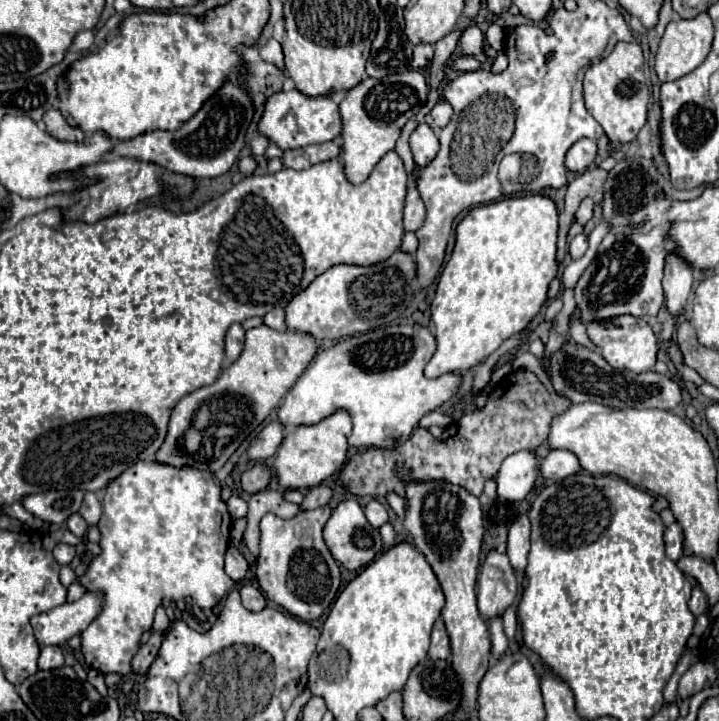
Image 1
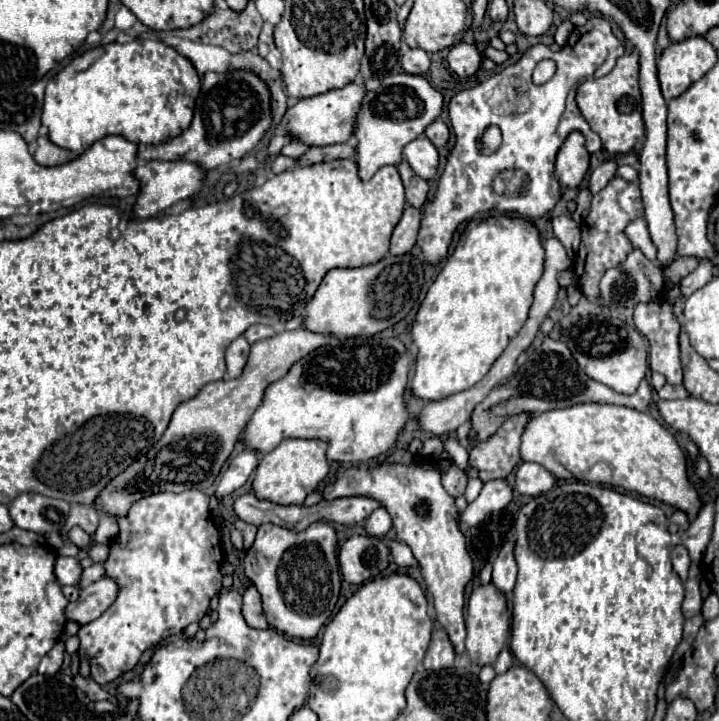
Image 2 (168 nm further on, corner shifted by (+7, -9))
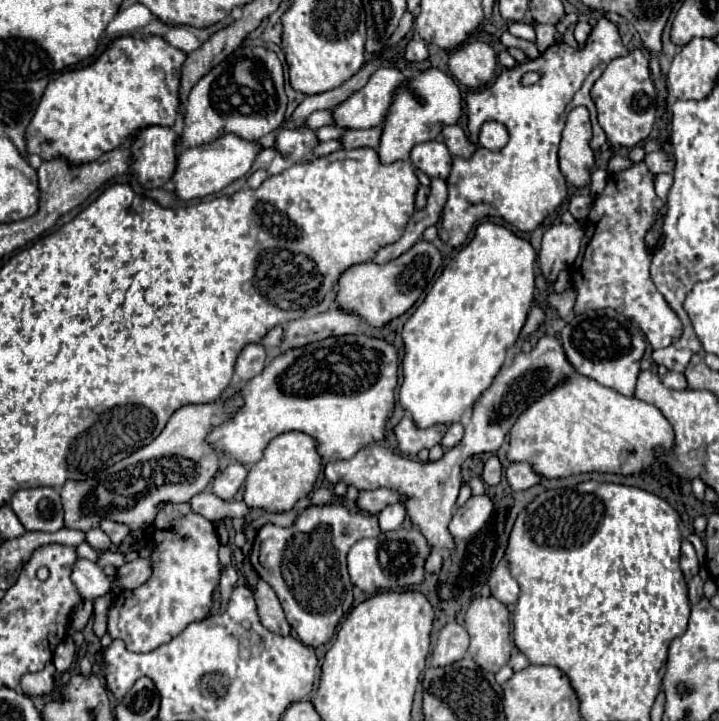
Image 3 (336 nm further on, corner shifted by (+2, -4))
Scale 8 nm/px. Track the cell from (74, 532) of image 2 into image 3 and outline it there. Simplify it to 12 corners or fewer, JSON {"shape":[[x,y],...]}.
{"shape":[[101,528],[87,532],[89,546],[99,552],[111,548],[111,540]]}

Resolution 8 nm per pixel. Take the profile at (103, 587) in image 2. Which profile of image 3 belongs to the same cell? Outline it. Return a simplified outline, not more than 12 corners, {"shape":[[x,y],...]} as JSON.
{"shape":[[137,558],[119,568],[115,580],[123,590],[135,590],[149,580],[151,558]]}

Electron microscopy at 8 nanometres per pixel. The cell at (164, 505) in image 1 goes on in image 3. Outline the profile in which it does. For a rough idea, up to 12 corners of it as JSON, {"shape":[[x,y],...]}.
{"shape":[[165,504],[153,576],[107,632],[151,652],[203,620],[221,574],[215,528]]}

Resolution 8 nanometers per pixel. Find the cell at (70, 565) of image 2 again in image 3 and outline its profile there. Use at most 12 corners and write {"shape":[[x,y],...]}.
{"shape":[[83,558],[71,580],[83,600],[111,590],[103,568]]}

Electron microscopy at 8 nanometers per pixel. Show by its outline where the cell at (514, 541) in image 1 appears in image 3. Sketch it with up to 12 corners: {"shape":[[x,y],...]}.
{"shape":[[505,558],[489,576],[491,596],[511,606],[519,584]]}

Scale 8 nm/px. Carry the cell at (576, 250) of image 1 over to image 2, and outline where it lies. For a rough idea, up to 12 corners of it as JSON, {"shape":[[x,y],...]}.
{"shape":[[554,217],[554,235],[574,259],[580,225],[570,217]]}

